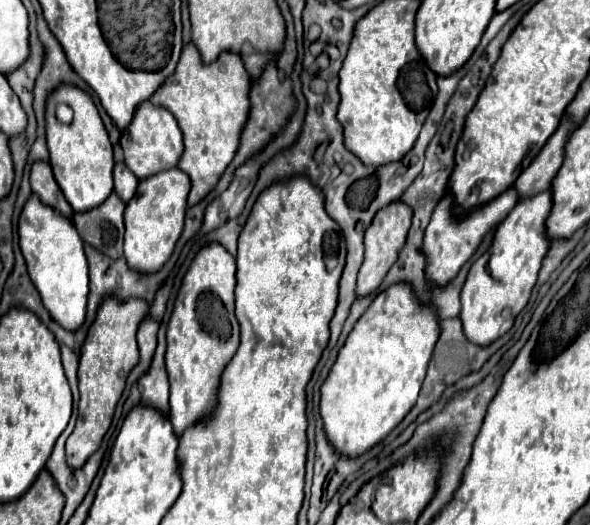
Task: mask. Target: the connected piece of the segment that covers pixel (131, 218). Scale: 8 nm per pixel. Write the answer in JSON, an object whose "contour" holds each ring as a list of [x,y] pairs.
{"contour":[[[181,169],[165,171],[161,175],[153,175],[153,179],[147,179],[145,183],[139,183],[135,199],[125,207],[125,259],[129,269],[141,275],[153,275],[169,261],[185,225],[187,195],[189,177]]]}

